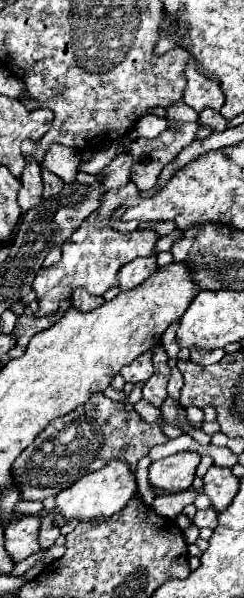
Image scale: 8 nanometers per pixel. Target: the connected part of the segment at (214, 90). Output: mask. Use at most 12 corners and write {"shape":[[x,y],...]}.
{"shape":[[192,59],[186,67],[188,85],[182,101],[198,113],[220,109],[220,83],[196,73]]}

